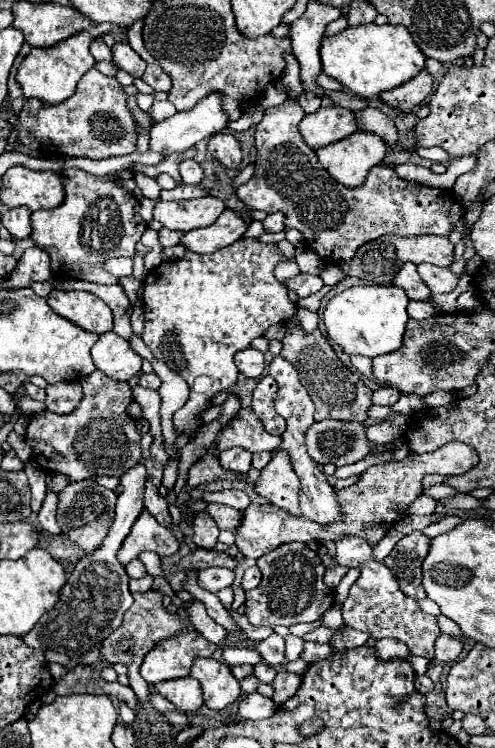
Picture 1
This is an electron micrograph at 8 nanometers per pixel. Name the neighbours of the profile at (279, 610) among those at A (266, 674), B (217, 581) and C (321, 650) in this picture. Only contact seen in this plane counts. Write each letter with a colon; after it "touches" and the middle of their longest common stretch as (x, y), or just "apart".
A: apart
B: apart
C: apart

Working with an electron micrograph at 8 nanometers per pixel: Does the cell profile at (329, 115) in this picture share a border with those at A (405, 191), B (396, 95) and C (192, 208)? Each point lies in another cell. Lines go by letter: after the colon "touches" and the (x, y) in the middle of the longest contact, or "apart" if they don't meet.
A: touches (302, 136)
B: apart
C: apart

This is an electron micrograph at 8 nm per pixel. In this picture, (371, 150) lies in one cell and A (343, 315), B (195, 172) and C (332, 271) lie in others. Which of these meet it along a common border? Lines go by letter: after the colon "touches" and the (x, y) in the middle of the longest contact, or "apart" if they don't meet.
A: apart
B: apart
C: apart

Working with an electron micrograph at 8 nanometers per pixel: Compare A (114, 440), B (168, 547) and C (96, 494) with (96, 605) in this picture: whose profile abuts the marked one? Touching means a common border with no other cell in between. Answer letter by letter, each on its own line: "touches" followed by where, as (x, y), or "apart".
A: touches (130, 468)
B: touches (125, 538)
C: touches (108, 530)

